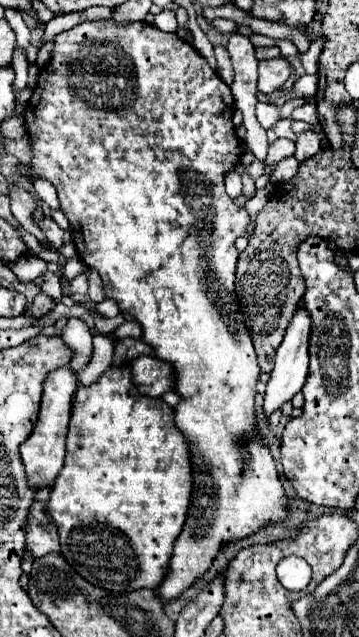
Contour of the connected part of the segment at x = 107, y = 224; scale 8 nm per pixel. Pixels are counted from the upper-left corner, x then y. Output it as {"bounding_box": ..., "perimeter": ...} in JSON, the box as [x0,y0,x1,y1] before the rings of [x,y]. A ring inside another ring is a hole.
{"bounding_box":[19,20,287,602],"perimeter":[[[97,20],[97,22],[81,22],[75,28],[59,34],[55,38],[55,50],[51,54],[51,62],[41,70],[37,86],[33,90],[31,100],[27,102],[27,108],[23,112],[27,132],[33,142],[33,166],[31,174],[27,168],[19,166],[31,180],[35,178],[45,178],[51,180],[53,186],[57,188],[61,210],[67,216],[71,224],[71,236],[77,248],[77,254],[85,262],[87,268],[93,268],[99,272],[103,278],[105,294],[107,298],[115,300],[119,304],[121,312],[131,314],[141,326],[143,326],[143,336],[141,340],[153,348],[155,358],[167,362],[173,366],[173,392],[179,394],[181,402],[173,408],[175,410],[175,426],[179,432],[187,438],[189,444],[189,460],[191,460],[191,470],[193,470],[193,494],[187,510],[187,520],[181,530],[181,534],[175,540],[173,556],[169,562],[169,570],[163,578],[163,582],[157,588],[157,598],[163,602],[173,602],[181,598],[181,594],[193,586],[209,568],[211,562],[217,558],[217,552],[229,544],[229,542],[239,542],[243,538],[249,538],[257,534],[261,528],[267,524],[277,524],[287,518],[287,496],[283,490],[283,484],[279,482],[279,474],[275,468],[275,460],[269,452],[267,440],[257,432],[257,410],[255,410],[255,386],[259,382],[259,362],[257,354],[251,342],[251,336],[243,324],[243,314],[239,306],[239,298],[235,292],[235,268],[237,268],[237,258],[239,252],[235,248],[235,240],[239,236],[245,236],[247,226],[249,226],[249,214],[243,206],[237,206],[225,192],[223,180],[225,174],[235,168],[243,156],[243,144],[239,142],[233,126],[233,94],[229,86],[217,76],[215,70],[209,68],[207,60],[183,38],[177,34],[167,34],[161,32],[155,26],[149,26],[145,22],[129,24],[117,28],[111,20]],[[239,444],[247,446],[247,458],[239,452]]]}

